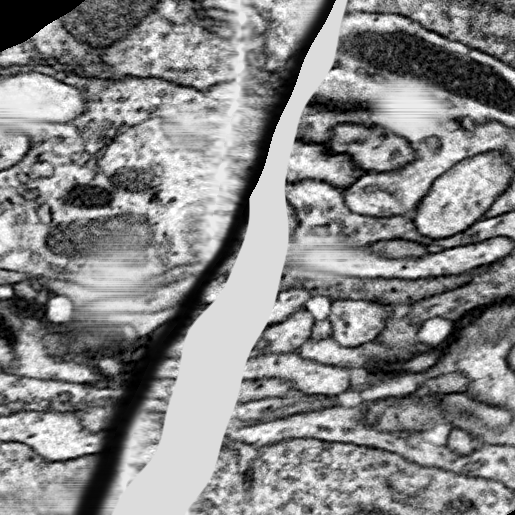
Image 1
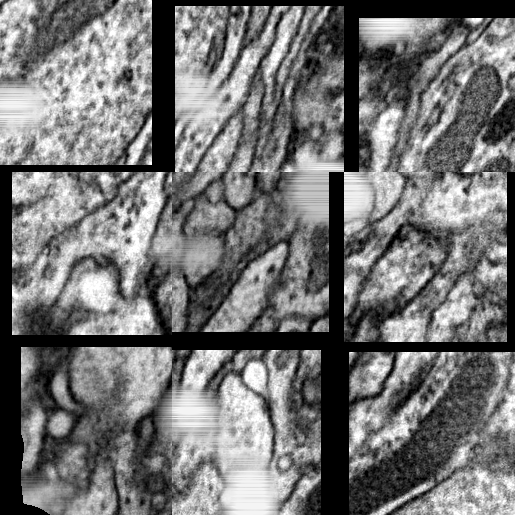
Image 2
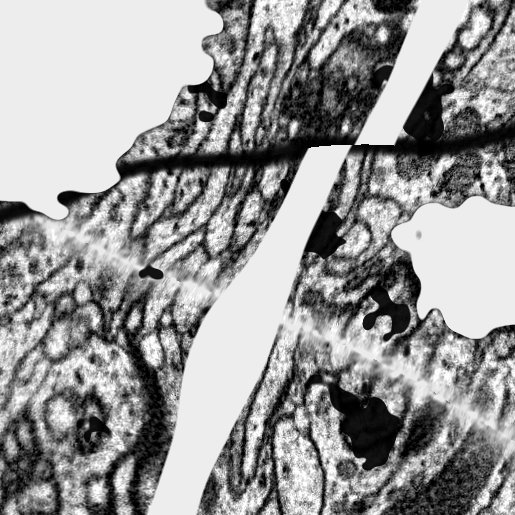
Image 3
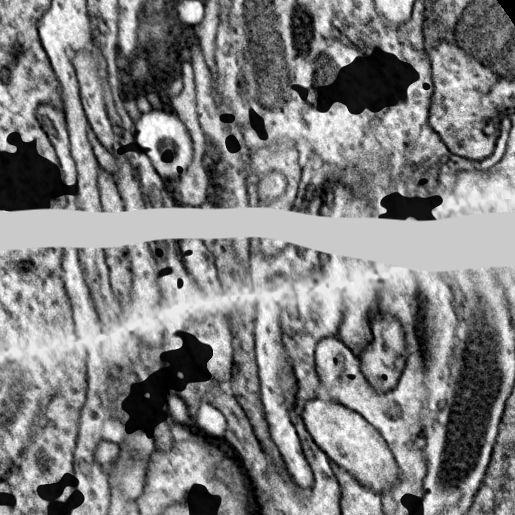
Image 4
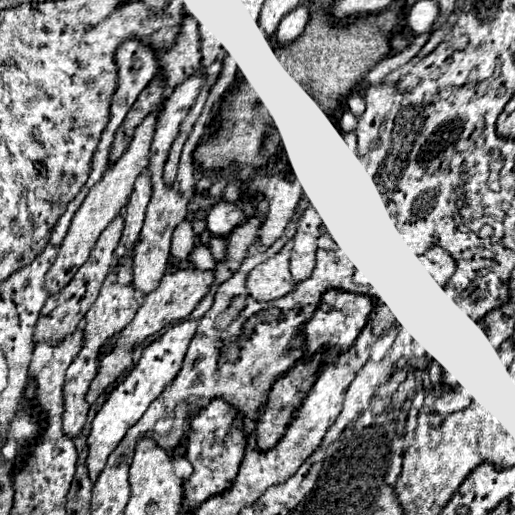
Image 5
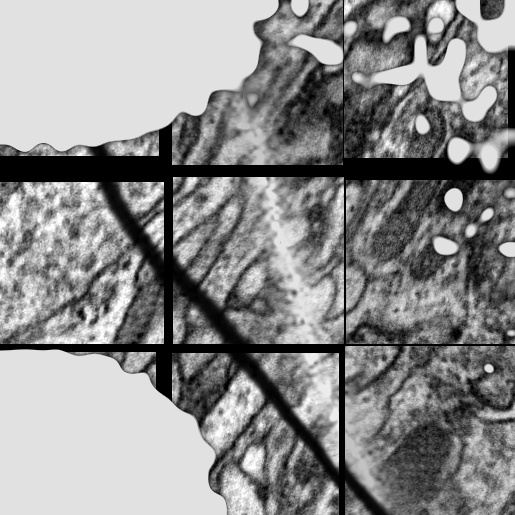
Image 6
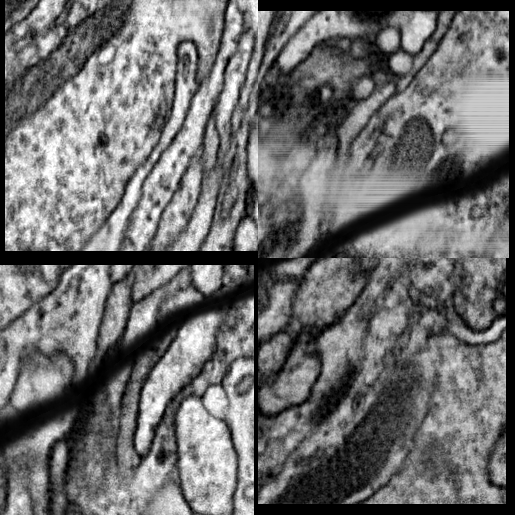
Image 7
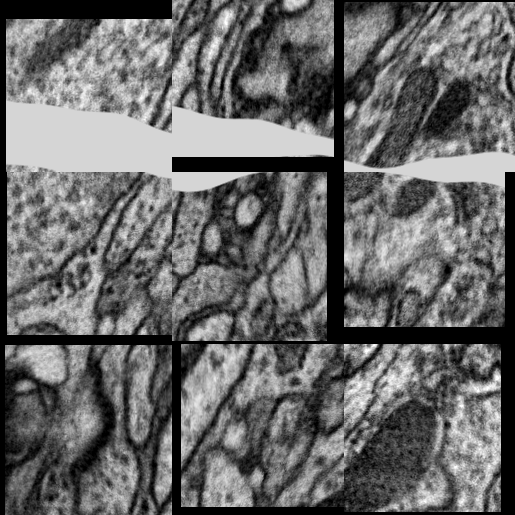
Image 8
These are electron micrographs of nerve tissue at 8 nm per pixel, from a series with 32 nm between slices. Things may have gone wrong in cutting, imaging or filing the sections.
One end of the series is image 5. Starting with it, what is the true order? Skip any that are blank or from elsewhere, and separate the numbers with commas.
5, 8, 6, 2, 7, 3, 4, 1

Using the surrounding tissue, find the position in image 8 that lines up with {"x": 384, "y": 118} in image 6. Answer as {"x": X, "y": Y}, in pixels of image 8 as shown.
{"x": 362, "y": 90}

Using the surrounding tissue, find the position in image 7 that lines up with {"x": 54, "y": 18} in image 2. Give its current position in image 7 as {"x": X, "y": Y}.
{"x": 25, "y": 81}

